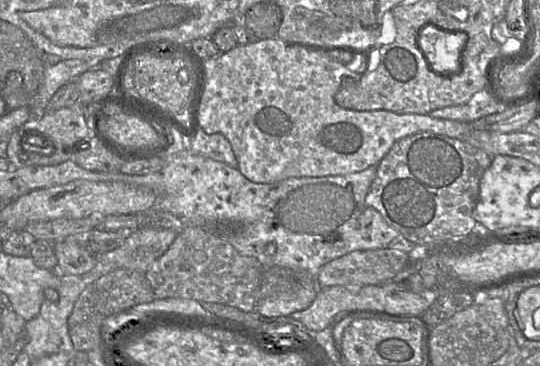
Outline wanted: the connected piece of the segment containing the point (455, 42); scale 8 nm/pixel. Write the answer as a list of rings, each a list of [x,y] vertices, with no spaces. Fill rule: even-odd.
[[[424,26],[429,31],[430,47],[426,48],[426,56],[431,60],[433,67],[450,77],[461,72],[461,57],[465,47],[465,36],[451,34],[438,28]]]

